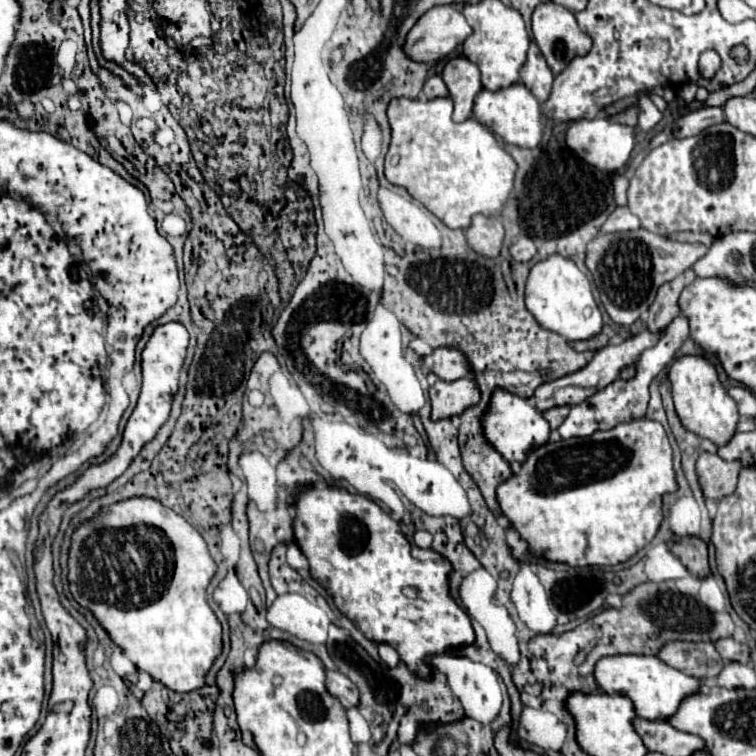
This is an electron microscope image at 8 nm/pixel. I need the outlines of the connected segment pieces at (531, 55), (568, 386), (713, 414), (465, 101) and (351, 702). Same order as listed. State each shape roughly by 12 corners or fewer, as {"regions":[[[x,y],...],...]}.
{"regions":[[[530,40],[520,80],[544,102],[554,74]],[[660,334],[604,346],[586,368],[538,386],[536,410],[580,404],[618,378]],[[702,356],[668,370],[682,426],[726,446],[736,402]],[[464,56],[446,62],[440,76],[454,102],[456,122],[472,116],[482,90],[478,66]],[[326,670],[326,690],[344,708],[358,704],[358,688],[338,670]]]}

